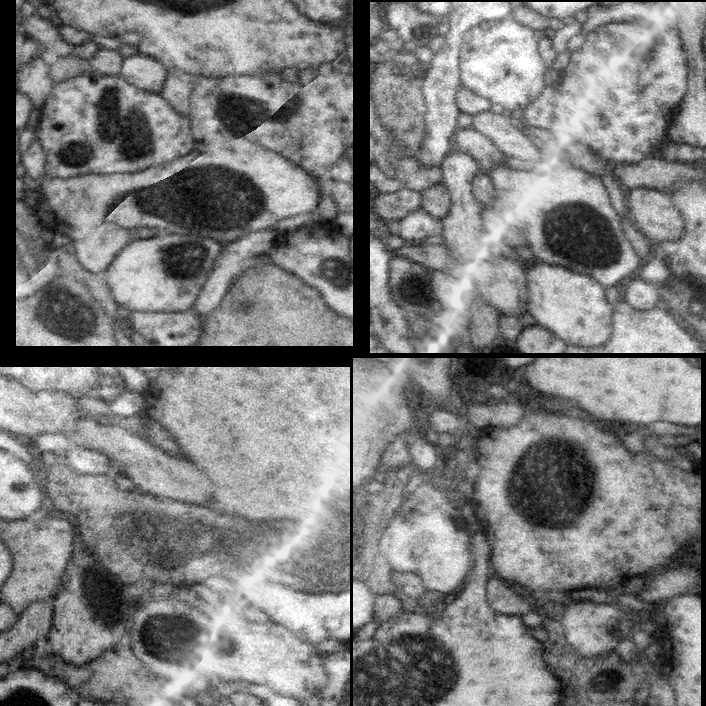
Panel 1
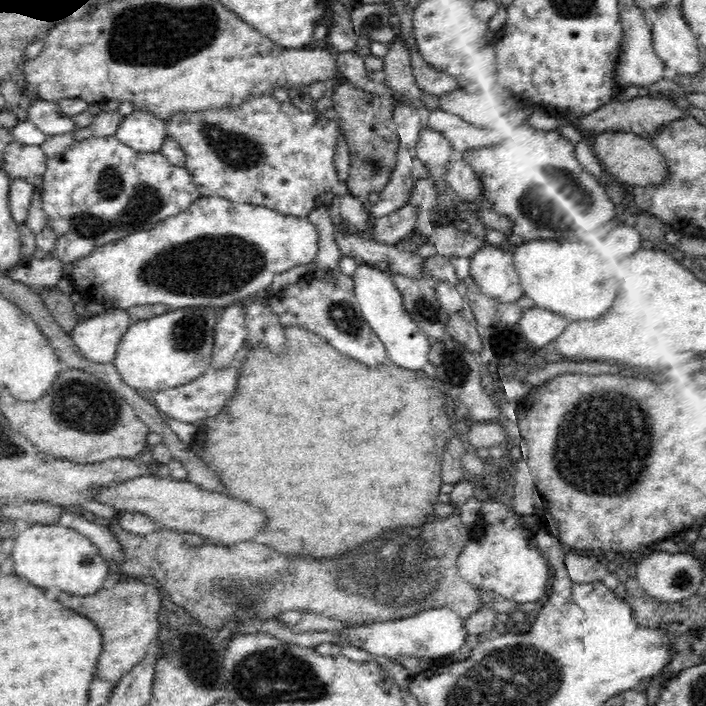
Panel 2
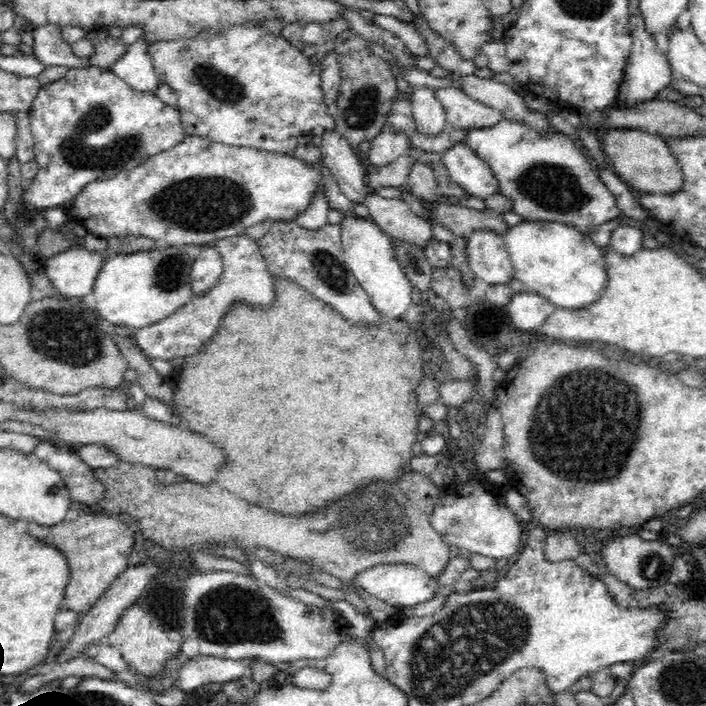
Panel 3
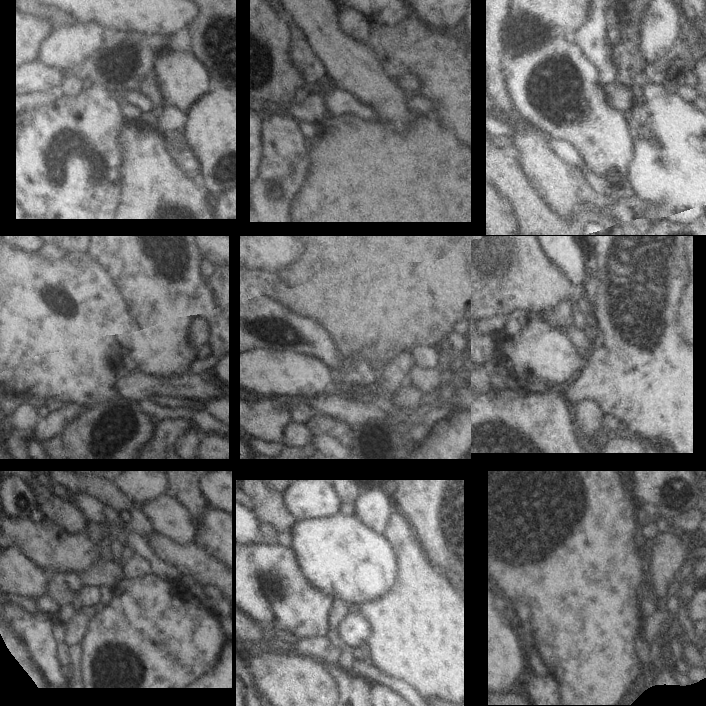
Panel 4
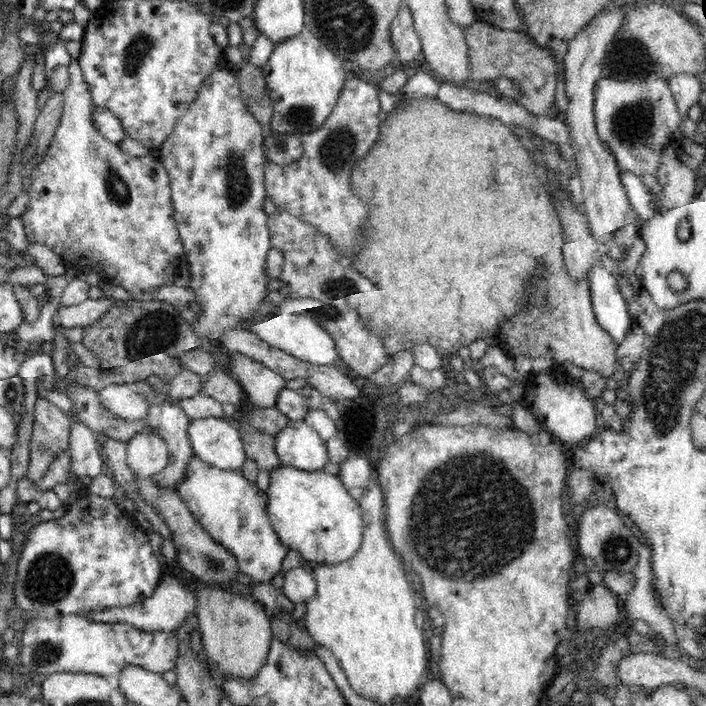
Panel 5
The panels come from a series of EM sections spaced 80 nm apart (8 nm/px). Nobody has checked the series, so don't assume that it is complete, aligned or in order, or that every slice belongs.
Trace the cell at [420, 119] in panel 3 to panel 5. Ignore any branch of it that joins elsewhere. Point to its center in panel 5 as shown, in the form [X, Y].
[122, 400]

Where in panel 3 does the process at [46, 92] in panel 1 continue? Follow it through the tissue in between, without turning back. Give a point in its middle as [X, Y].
[11, 93]

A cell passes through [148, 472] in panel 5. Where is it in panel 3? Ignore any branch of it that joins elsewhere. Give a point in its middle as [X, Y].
[461, 111]

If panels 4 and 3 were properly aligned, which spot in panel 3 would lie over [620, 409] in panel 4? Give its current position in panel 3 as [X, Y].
[576, 571]

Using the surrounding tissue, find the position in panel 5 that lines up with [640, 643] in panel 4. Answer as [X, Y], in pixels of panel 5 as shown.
[542, 685]

